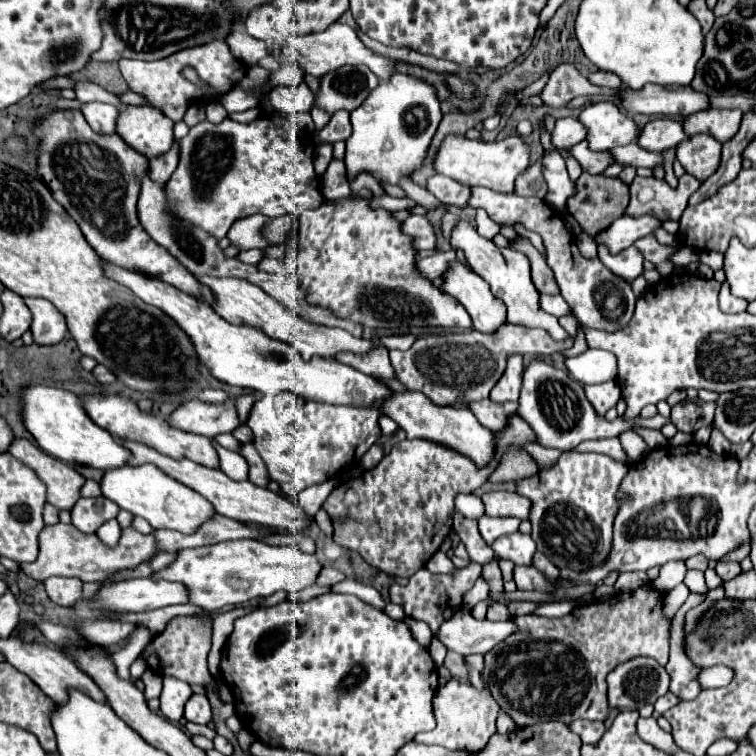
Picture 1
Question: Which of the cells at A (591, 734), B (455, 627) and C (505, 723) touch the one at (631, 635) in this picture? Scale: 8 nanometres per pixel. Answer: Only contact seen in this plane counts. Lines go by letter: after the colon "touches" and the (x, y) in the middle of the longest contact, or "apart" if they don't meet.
A: touches (586, 719)
B: touches (505, 638)
C: touches (510, 717)

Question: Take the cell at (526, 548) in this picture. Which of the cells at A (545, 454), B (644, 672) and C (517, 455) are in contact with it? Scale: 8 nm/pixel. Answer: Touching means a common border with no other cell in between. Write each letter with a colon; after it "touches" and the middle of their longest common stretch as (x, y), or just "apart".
A: apart
B: apart
C: apart

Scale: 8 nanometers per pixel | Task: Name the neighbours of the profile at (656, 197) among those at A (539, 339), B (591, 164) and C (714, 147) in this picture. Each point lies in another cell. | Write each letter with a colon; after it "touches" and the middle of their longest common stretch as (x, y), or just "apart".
A: apart
B: apart
C: touches (694, 176)

